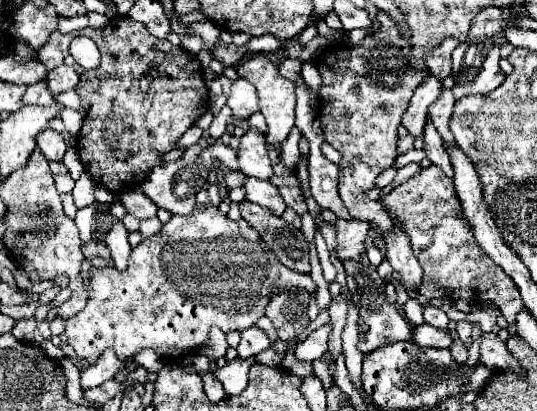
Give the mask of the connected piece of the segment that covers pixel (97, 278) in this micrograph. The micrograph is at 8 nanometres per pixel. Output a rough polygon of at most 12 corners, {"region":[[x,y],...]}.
{"region":[[199,191],[115,269],[67,343],[163,359],[243,331],[271,293],[317,289]]}

